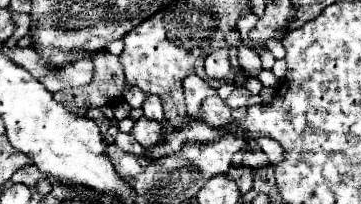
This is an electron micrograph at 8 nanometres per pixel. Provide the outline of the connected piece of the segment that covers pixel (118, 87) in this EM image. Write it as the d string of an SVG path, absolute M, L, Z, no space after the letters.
M99 51L91 57L95 71L93 81L83 87L75 87L69 91L57 91L53 97L65 105L69 105L73 111L79 109L101 109L105 105L115 107L119 101L123 101L123 93L129 87L125 81L119 55L113 55L109 51Z

